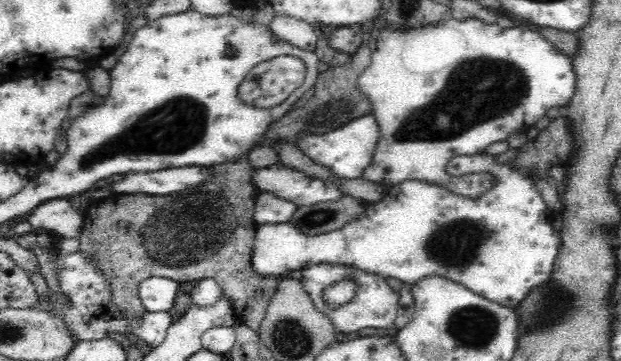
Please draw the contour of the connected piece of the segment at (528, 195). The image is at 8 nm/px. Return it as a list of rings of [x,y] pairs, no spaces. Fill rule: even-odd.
[[[484,151],[474,155],[454,156],[447,165],[448,175],[482,171],[493,176],[493,188],[486,190],[481,199],[456,197],[456,194],[440,185],[414,179],[393,186],[384,199],[378,203],[368,203],[356,219],[328,233],[305,234],[288,222],[259,225],[251,255],[252,270],[258,276],[279,277],[286,271],[302,271],[311,265],[332,264],[355,267],[355,270],[363,270],[384,279],[396,278],[403,283],[403,290],[399,293],[399,312],[394,323],[398,330],[408,325],[412,318],[415,305],[413,285],[428,277],[447,278],[472,290],[472,293],[480,293],[488,301],[516,307],[526,297],[528,289],[548,281],[552,275],[556,253],[560,253],[560,233],[550,225],[550,209],[535,182],[524,177],[523,173],[510,169],[508,164],[498,162],[495,155]]]

